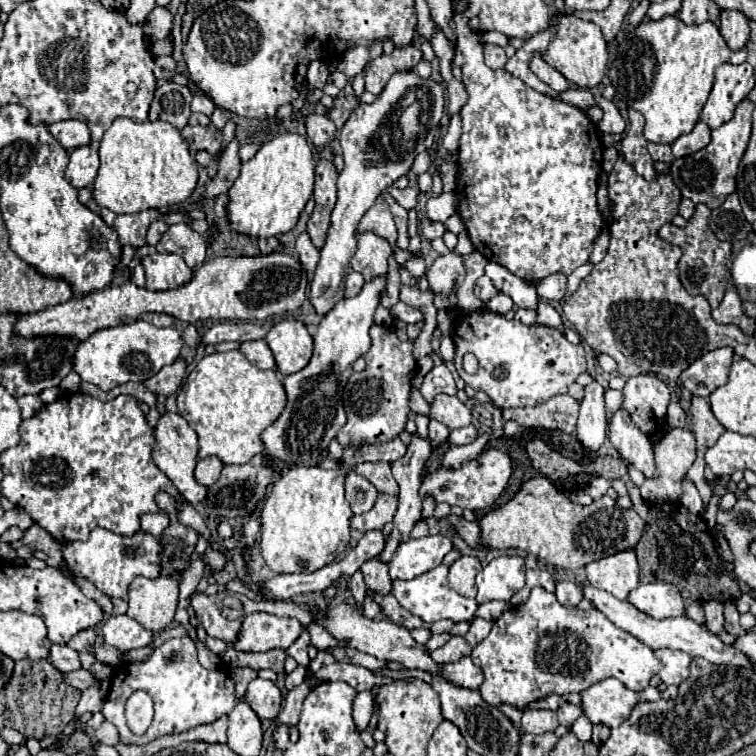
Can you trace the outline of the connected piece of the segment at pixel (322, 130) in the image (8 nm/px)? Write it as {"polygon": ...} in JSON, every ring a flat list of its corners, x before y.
{"polygon":[[308,113,304,117,304,125,306,125,306,133,308,139,316,145,316,147,324,147,330,143,330,139,336,133,334,123,326,117,326,115,318,115,318,113]]}

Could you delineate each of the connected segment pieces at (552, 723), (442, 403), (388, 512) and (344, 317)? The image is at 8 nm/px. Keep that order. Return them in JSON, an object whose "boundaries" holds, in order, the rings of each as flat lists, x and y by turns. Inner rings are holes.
{"boundaries":[[[526,709,522,717,522,729,526,733,542,735,548,731,554,731,558,727,558,719,554,711,548,709]],[[438,395,430,405,430,417,444,423,448,429,462,429,472,423,472,411,458,397]],[[378,493,378,499,376,499,374,507,368,513,354,515,350,525,352,525,352,529,358,529,362,533,380,531,386,523,392,521,392,517,396,513,396,507,398,507,398,497,396,495]],[[374,277,370,283,364,283,362,291,356,297,348,297,338,301,320,321,318,333,314,335,314,355,310,363,284,379,284,389,288,395,288,405,282,411,282,415,262,433,262,441,266,447,268,457,276,457,280,461,294,461,300,465,308,465,318,453,322,453,328,443,336,437,340,427,346,423,346,413,342,405,342,389,352,375,352,365,358,357,362,357,370,349,370,327,374,323,374,311,380,305,382,291,386,289,386,277]]]}

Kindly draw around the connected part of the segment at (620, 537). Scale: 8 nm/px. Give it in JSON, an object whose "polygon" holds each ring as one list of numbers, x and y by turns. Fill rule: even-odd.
{"polygon":[[534,477,522,485,514,499,478,521,482,539,490,549,520,549,538,559,562,567,580,569,618,551,634,549,644,533,644,521,632,509,622,509,608,495,588,507,572,503,546,477]]}

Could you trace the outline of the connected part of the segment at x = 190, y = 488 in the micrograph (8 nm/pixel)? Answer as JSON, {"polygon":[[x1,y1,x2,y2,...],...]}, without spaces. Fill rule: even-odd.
{"polygon":[[166,413,158,421,158,425,154,429,154,437,156,437,156,443,154,443,154,449,152,449,152,459,158,465,158,469,162,473,166,473,166,477,174,483,178,493,190,505,196,505,196,503,204,501,208,489,194,479,194,467,198,463,198,437,196,437,194,429,186,423,186,419,182,415]]}

